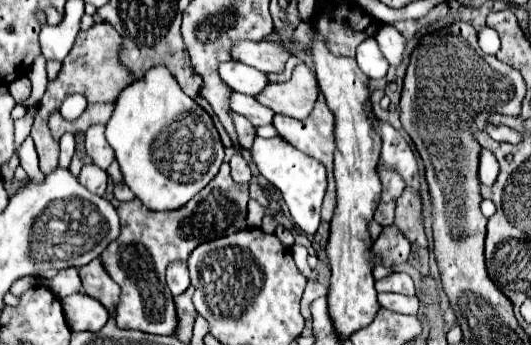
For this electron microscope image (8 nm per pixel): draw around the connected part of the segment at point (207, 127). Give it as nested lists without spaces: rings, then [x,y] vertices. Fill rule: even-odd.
[[[165,65],[151,67],[141,79],[119,93],[113,115],[107,121],[105,137],[115,149],[125,185],[151,211],[171,211],[183,207],[209,185],[223,163],[223,143],[209,113],[183,93],[177,79]],[[183,113],[193,115],[197,125],[187,125],[191,131],[185,131],[185,141],[179,141],[183,131],[167,131],[175,121],[183,119]],[[163,133],[165,145],[161,145]]]

